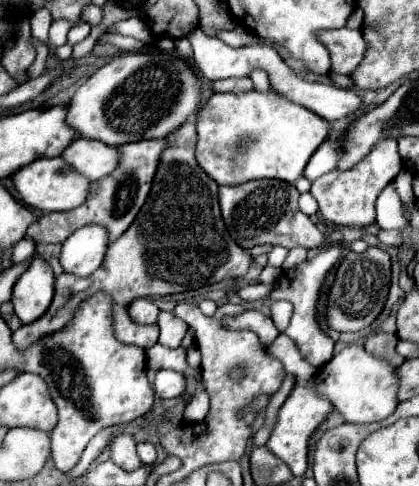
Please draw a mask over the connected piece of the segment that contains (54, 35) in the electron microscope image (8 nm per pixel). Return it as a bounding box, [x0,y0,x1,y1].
[48,21,74,57]

